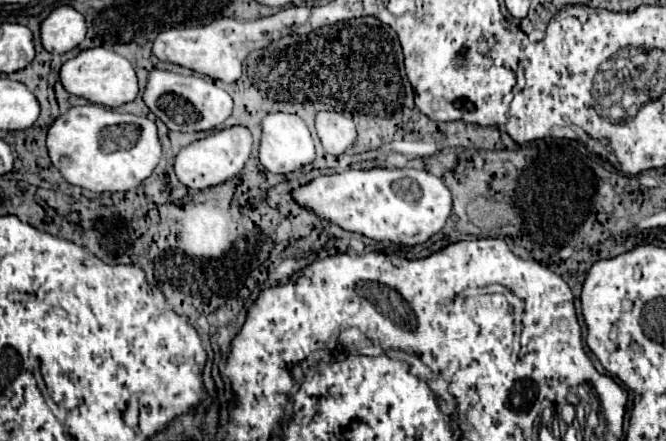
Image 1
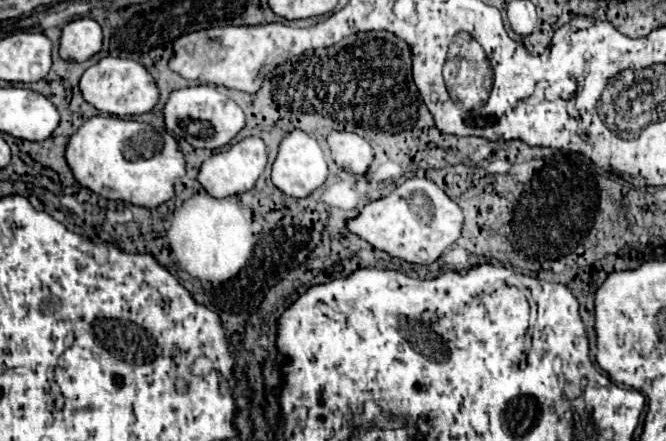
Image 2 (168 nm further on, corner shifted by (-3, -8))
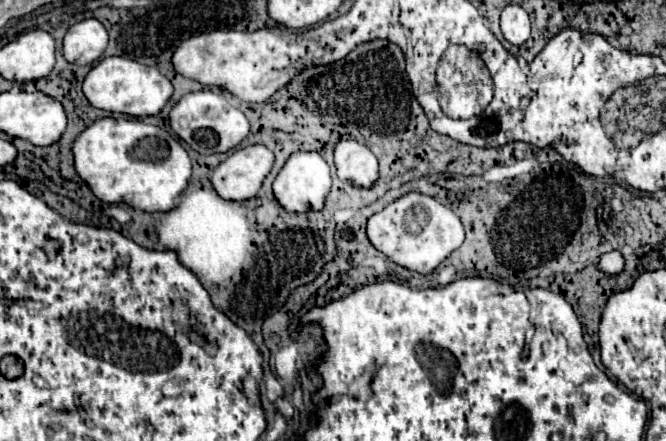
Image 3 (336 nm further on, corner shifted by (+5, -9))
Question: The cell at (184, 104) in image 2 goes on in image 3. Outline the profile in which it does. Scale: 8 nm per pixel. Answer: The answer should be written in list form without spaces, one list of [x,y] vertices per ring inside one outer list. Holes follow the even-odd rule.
[[[200,90],[200,92],[184,94],[174,104],[168,118],[170,118],[170,128],[176,132],[176,136],[180,140],[184,140],[198,154],[228,152],[230,148],[238,146],[250,130],[246,116],[238,108],[234,108],[222,94],[216,94],[212,90]]]

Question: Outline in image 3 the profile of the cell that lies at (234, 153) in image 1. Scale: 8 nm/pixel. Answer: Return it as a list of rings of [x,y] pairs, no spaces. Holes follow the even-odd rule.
[[[260,144],[234,150],[212,172],[212,186],[224,200],[254,198],[274,164],[274,154]]]

